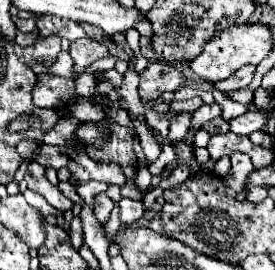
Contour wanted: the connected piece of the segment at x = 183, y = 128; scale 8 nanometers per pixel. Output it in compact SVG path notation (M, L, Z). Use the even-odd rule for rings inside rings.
M188 111L180 113L178 117L174 117L174 119L172 119L172 125L170 125L168 141L170 141L170 143L172 143L172 141L180 141L180 139L188 133L190 123L192 123L192 113L188 113Z

